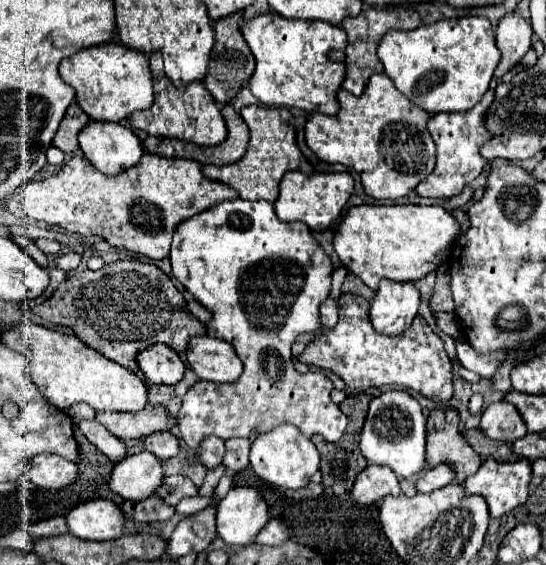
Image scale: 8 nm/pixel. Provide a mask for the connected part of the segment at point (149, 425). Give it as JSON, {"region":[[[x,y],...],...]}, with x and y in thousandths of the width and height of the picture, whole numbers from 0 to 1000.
{"region":[[[267,719],[256,729],[179,729],[176,747],[223,782],[260,779],[271,768],[308,758],[308,729],[293,719]]]}

